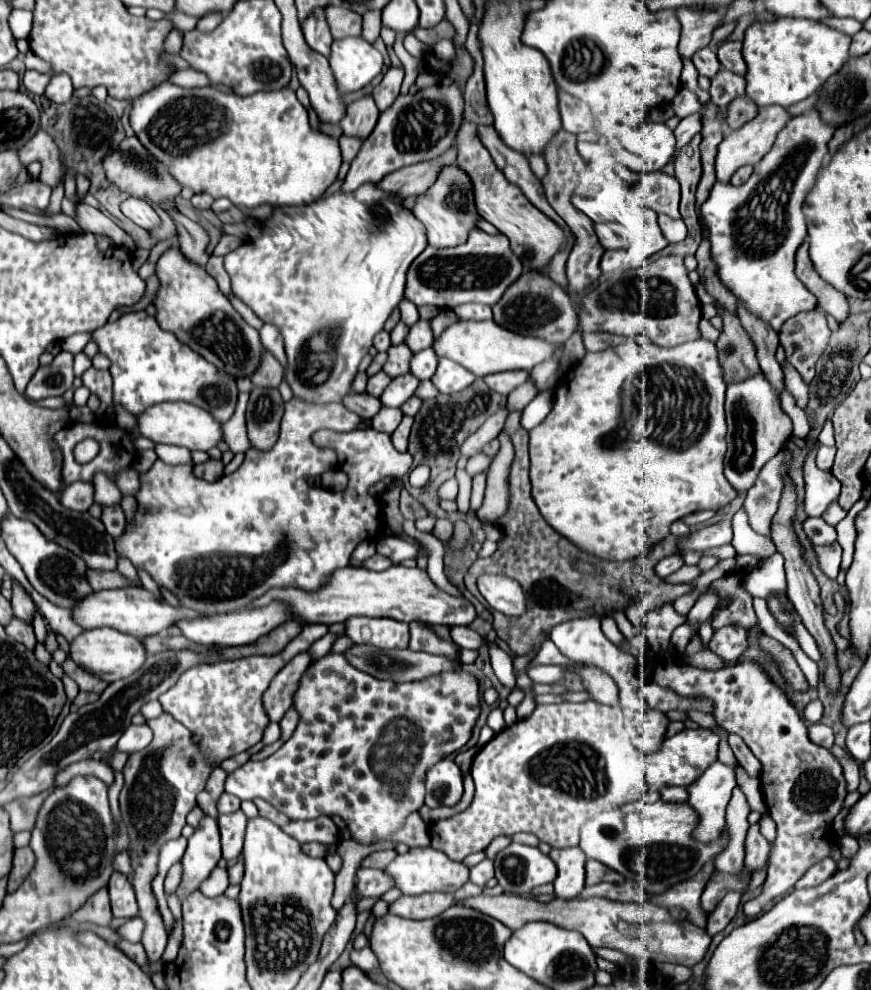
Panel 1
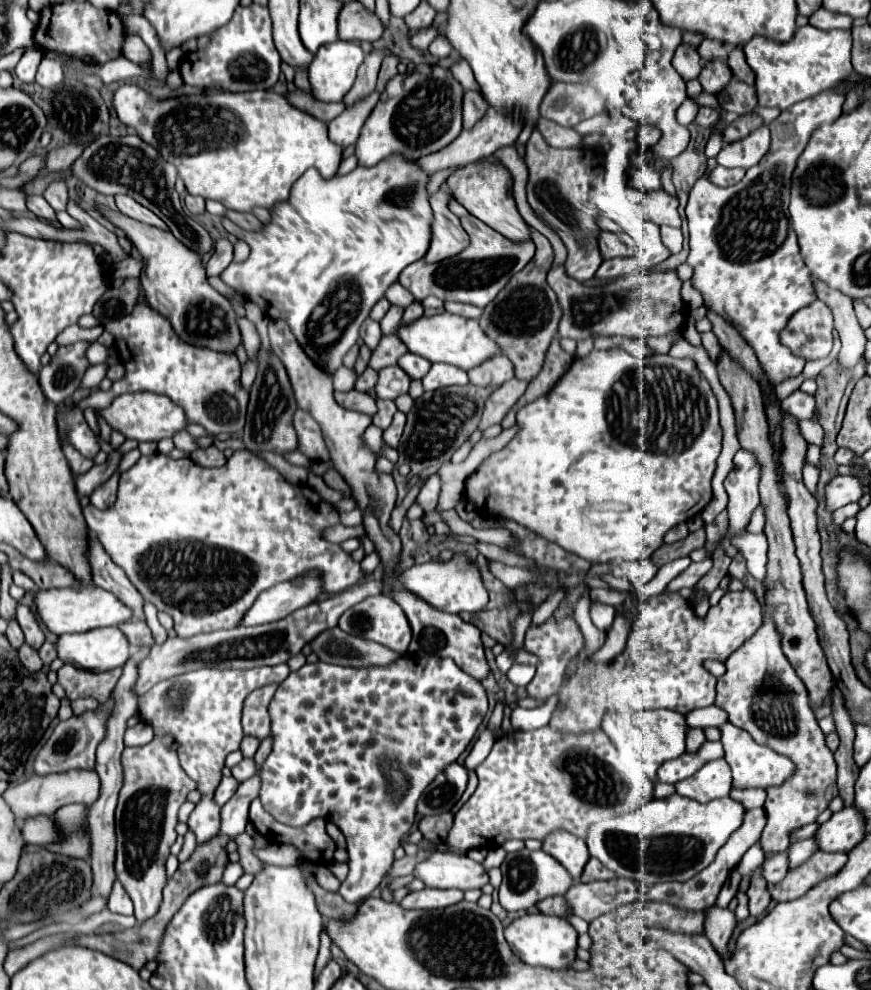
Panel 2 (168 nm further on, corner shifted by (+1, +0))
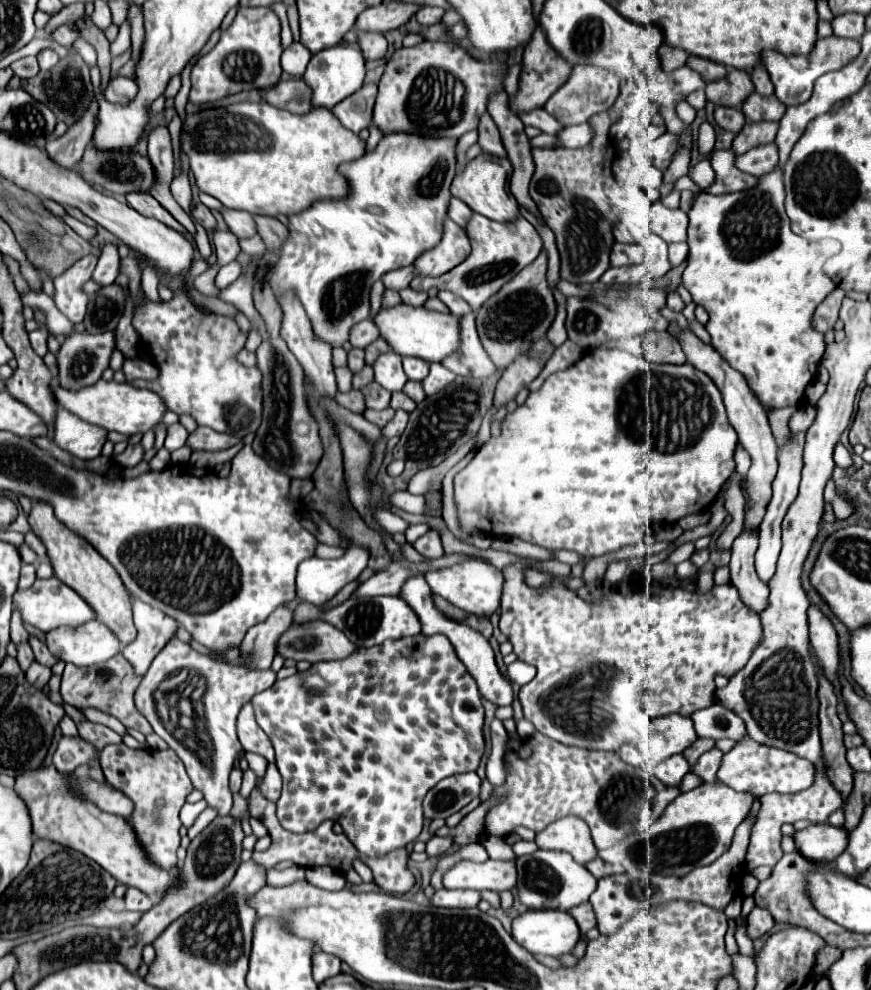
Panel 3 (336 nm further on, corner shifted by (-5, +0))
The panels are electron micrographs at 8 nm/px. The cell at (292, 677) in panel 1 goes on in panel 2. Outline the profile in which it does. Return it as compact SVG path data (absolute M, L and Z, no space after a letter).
M278 684L262 686L246 698L244 710L242 710L242 732L244 732L244 736L254 736L256 740L262 742L270 734L270 718L266 714L266 704L274 696L276 688L278 688Z

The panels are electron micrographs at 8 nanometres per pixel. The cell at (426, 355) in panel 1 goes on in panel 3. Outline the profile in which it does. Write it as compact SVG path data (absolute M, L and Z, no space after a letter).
M402 358L404 364L404 372L410 380L424 380L428 376L428 368L430 364L426 360L420 358Z

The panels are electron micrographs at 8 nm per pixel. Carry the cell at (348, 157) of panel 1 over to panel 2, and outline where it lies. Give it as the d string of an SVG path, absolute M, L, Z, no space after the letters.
M372 92L370 96L354 102L354 106L346 106L340 116L336 116L332 122L328 122L328 134L330 138L340 146L350 146L356 142L362 124L370 116L372 108L376 106L380 94Z

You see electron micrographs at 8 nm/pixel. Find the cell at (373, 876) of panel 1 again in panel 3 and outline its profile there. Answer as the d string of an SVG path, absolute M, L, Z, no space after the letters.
M432 836L428 842L426 842L426 854L430 856L444 856L448 850L452 848L452 838L438 838L438 836Z

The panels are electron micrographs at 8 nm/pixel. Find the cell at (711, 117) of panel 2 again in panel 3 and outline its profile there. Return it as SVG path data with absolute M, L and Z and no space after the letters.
M716 106L714 108L714 120L718 122L720 128L724 130L730 130L730 132L738 132L744 122L746 122L746 116L742 114L740 108L724 108L724 106Z

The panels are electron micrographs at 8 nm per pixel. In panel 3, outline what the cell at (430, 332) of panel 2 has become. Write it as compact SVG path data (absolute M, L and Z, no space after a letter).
M400 304L394 308L382 308L374 318L374 322L380 328L380 336L400 356L416 356L428 362L442 362L444 358L460 350L460 322L450 312L442 314L426 308L412 308L412 306Z

